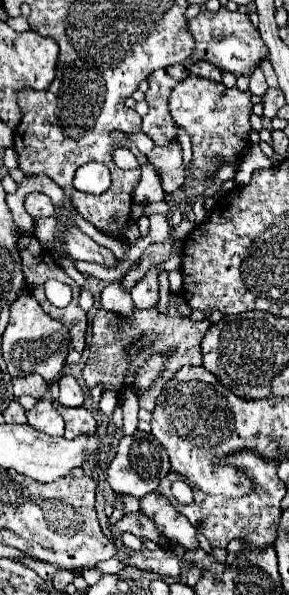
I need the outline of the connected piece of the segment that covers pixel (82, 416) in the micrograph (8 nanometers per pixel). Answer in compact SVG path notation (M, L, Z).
M56 404L56 410L64 418L64 422L66 422L64 438L76 438L78 434L88 434L88 432L96 430L96 420L90 414L90 410L86 410L84 406L80 406L80 408L66 408L66 406Z

